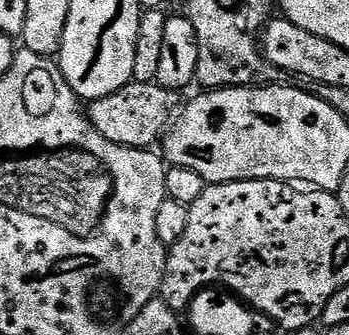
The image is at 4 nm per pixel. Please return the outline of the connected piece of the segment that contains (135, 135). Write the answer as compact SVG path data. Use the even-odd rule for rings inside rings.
M131 82L107 97L92 100L88 104L87 114L95 129L99 129L99 133L103 133L107 141L115 141L124 147L149 149L154 146L153 142L156 139L158 142L164 136L174 118L173 99L174 92L167 90L158 82Z

